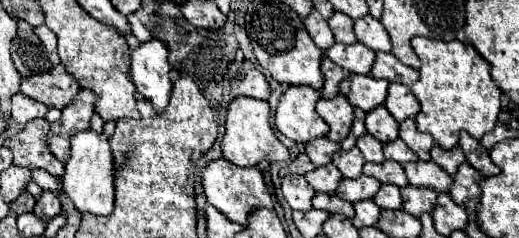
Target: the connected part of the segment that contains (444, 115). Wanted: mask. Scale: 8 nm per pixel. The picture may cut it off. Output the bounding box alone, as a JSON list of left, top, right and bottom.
[412,36,502,150]

